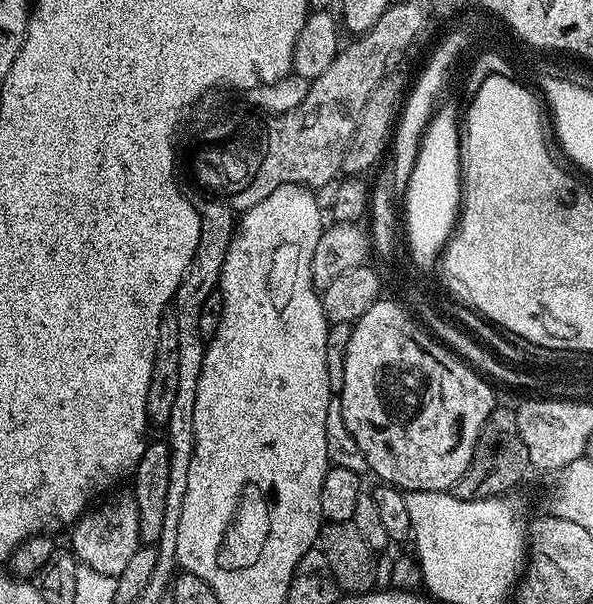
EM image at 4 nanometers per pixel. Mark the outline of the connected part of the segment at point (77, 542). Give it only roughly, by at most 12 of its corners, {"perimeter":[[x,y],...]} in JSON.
{"perimeter":[[132,492],[73,522],[80,564],[115,578],[142,544]]}

